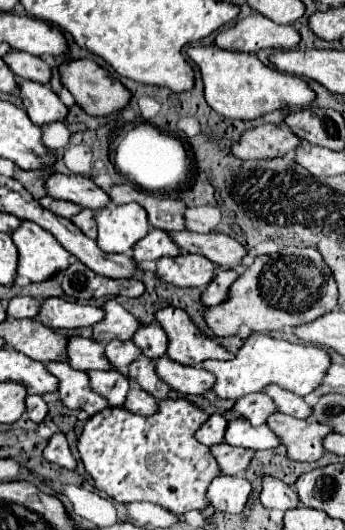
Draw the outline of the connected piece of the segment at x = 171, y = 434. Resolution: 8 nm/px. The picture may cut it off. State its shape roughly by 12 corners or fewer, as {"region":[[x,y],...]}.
{"region":[[189,400],[107,406],[79,454],[115,502],[205,510],[221,476]]}

